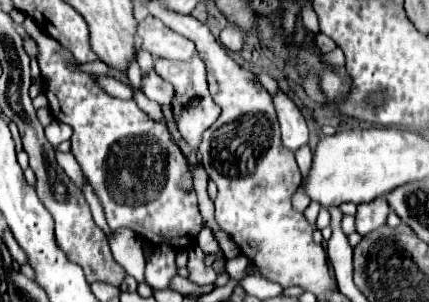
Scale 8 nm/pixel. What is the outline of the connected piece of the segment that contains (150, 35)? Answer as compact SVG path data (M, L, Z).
M147 17L139 23L139 33L143 39L143 49L151 53L154 60L165 59L191 59L195 55L195 45L191 39L171 31L163 25L157 17Z

